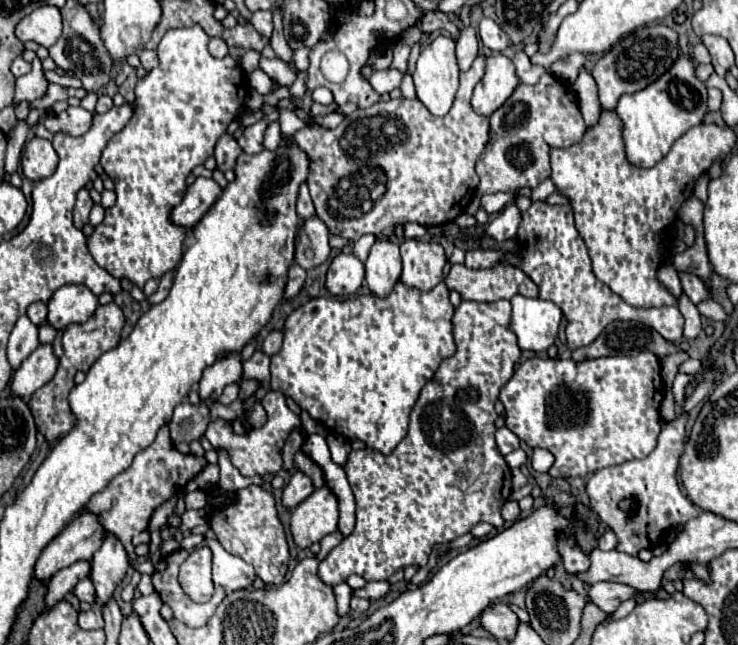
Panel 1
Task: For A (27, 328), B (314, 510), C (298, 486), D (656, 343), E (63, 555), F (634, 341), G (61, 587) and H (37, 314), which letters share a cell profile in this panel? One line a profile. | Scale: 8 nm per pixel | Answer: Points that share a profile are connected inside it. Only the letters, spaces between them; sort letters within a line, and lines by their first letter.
A
B
C
D F
E
G
H

